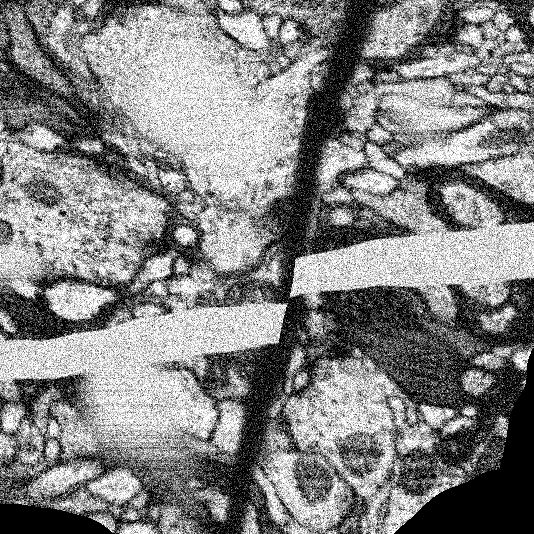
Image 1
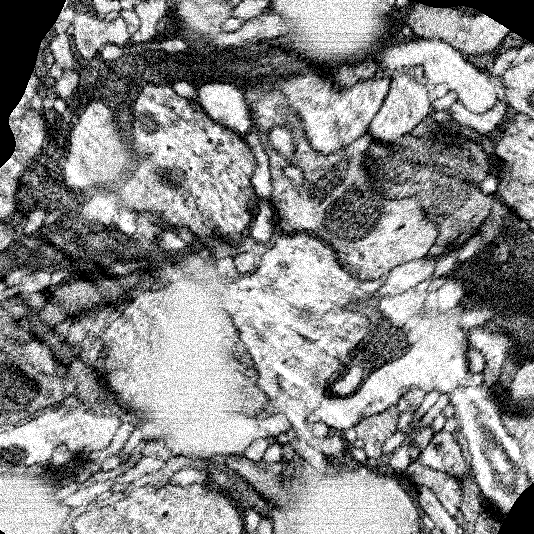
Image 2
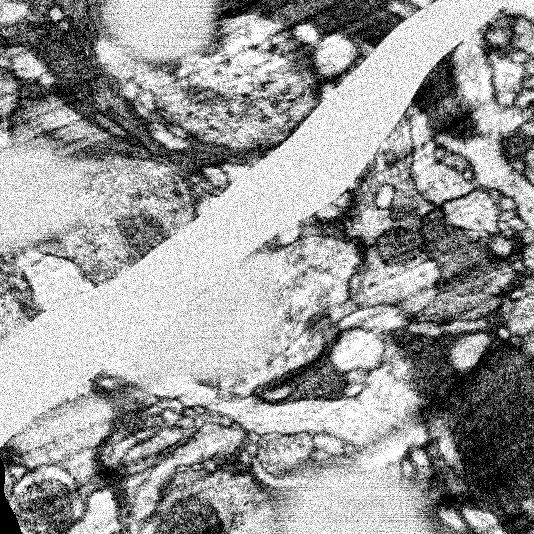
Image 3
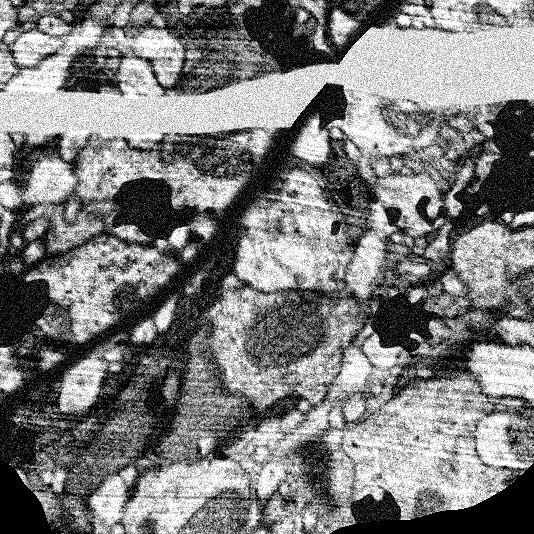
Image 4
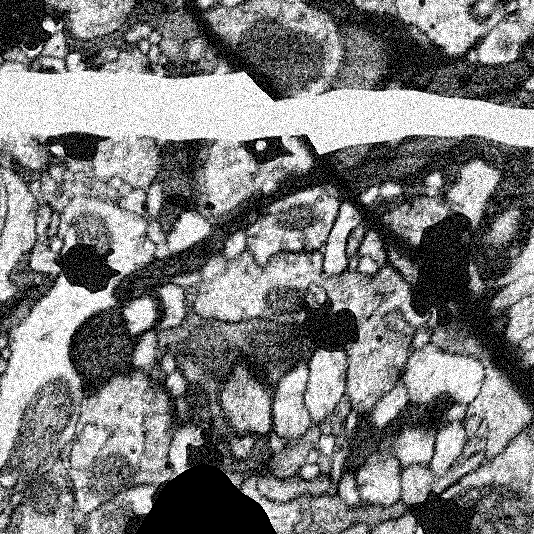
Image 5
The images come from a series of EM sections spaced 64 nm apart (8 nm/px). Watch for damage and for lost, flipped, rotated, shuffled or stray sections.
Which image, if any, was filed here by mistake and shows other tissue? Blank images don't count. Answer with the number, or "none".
none

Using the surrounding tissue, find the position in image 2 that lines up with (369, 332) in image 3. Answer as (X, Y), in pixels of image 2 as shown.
(403, 292)

